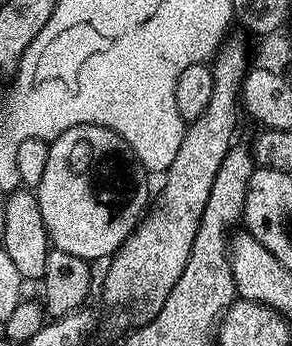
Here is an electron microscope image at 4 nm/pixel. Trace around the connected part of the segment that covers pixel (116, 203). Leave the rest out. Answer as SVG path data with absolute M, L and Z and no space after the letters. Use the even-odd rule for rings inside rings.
M75 125L49 143L47 165L43 165L43 177L35 189L39 201L39 213L43 213L43 225L47 225L49 242L63 253L88 261L108 260L121 242L132 235L151 203L147 172L133 156L133 150L111 129L99 125Z

